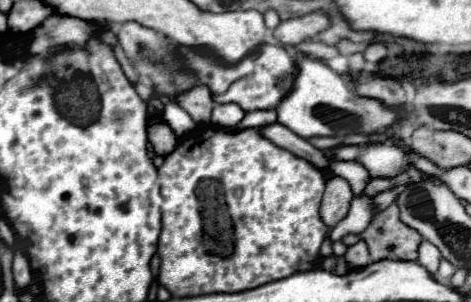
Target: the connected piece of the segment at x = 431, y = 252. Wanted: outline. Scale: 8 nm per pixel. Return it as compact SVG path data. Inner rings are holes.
M423 241L421 245L419 245L419 263L425 267L425 269L429 269L431 273L435 273L437 271L437 265L439 265L439 259L441 259L441 253L437 251L437 247L433 245L433 243L429 243L429 241Z

